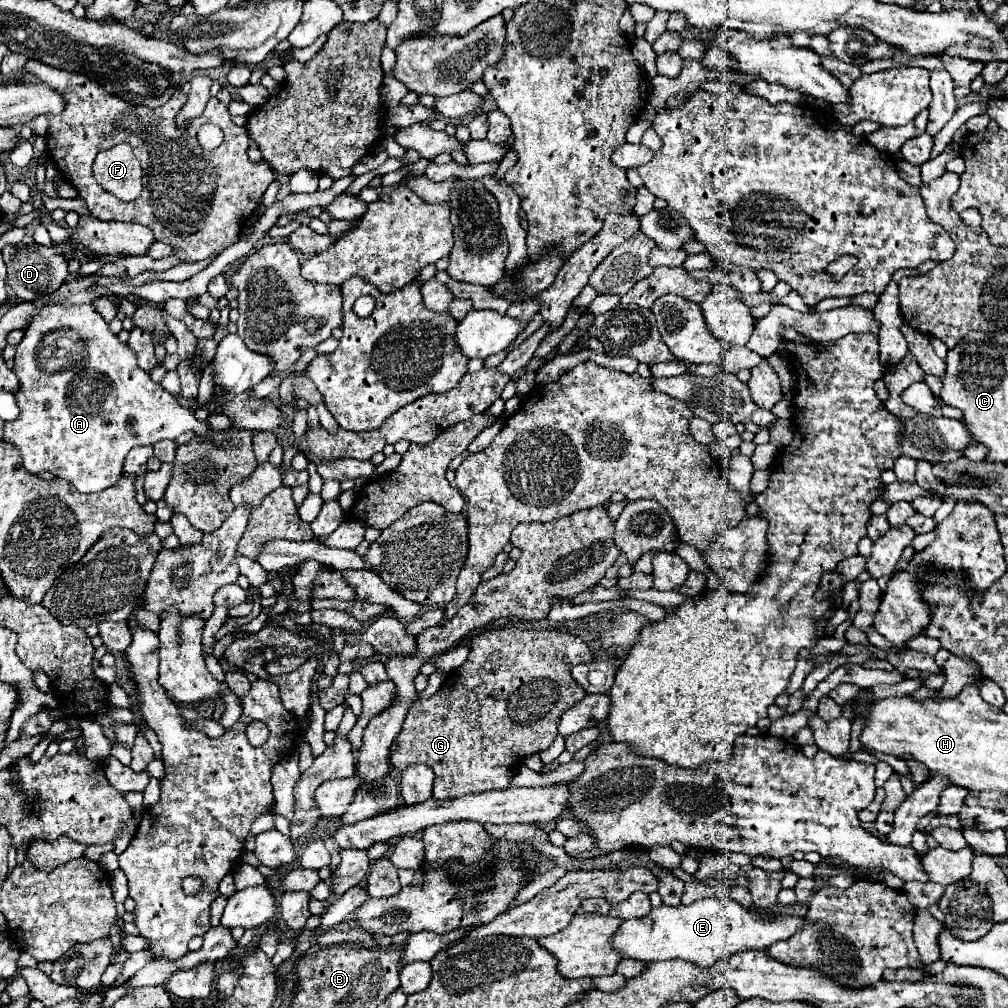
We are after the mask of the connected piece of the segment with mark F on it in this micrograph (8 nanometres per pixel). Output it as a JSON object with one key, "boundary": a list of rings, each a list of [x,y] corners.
{"boundary":[[[117,144],[99,152],[93,164],[93,178],[97,184],[123,202],[131,202],[139,196],[141,176],[141,164],[129,144]]]}

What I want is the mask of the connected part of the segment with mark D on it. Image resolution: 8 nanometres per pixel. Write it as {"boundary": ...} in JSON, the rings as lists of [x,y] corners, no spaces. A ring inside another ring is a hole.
{"boundary":[[[37,244],[5,246],[1,254],[7,266],[7,284],[25,302],[33,302],[39,296],[59,290],[65,284],[65,278],[69,276],[67,258],[59,252],[53,252],[53,248],[47,248],[47,246],[37,246]]]}

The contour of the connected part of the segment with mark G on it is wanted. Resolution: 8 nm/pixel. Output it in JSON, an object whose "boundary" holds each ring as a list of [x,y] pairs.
{"boundary":[[[499,626],[475,634],[467,662],[455,672],[449,672],[445,684],[431,698],[417,700],[409,710],[403,730],[395,738],[397,748],[391,754],[393,766],[403,772],[409,764],[427,764],[435,772],[435,800],[509,788],[519,764],[529,754],[549,748],[557,736],[559,716],[585,696],[585,690],[573,680],[571,668],[589,663],[593,657],[591,648],[579,636],[559,630]]]}

